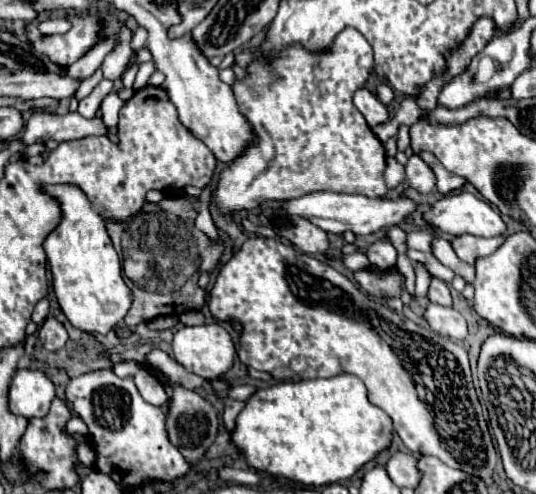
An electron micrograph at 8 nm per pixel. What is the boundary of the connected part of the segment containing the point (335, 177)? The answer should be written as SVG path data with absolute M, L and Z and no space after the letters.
M345 28L333 42L329 52L313 54L301 46L285 48L277 58L247 68L247 78L233 84L239 110L245 114L255 132L255 144L251 144L243 156L219 174L215 188L215 200L223 214L231 210L251 210L265 200L289 200L317 190L331 190L339 194L363 194L385 196L389 192L383 170L385 150L377 136L367 126L361 112L353 106L353 92L359 90L371 74L373 50L369 42L353 28Z

